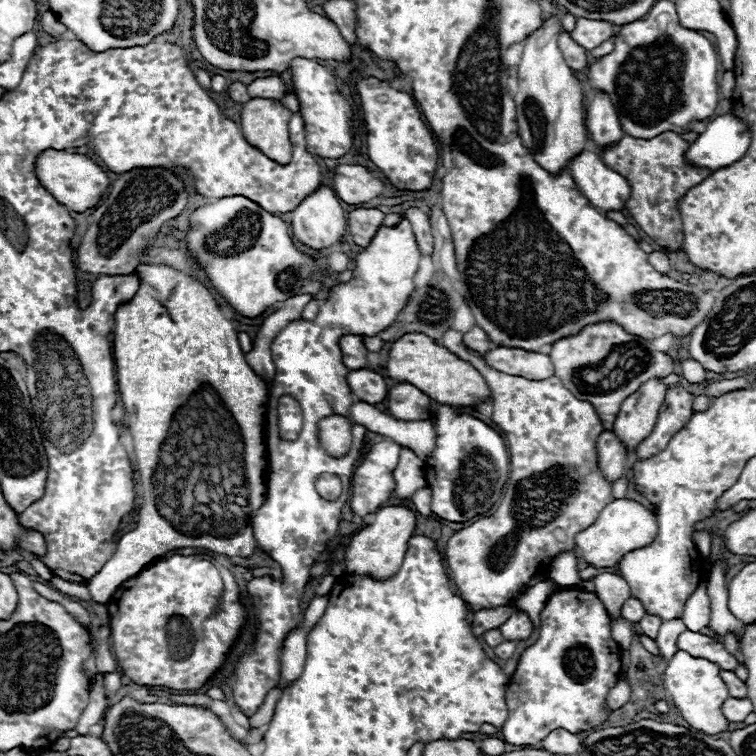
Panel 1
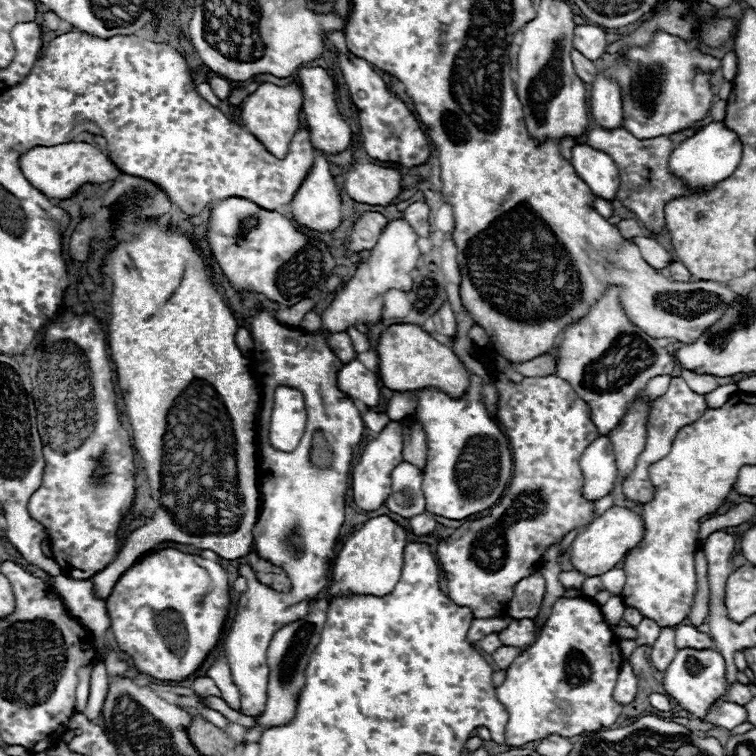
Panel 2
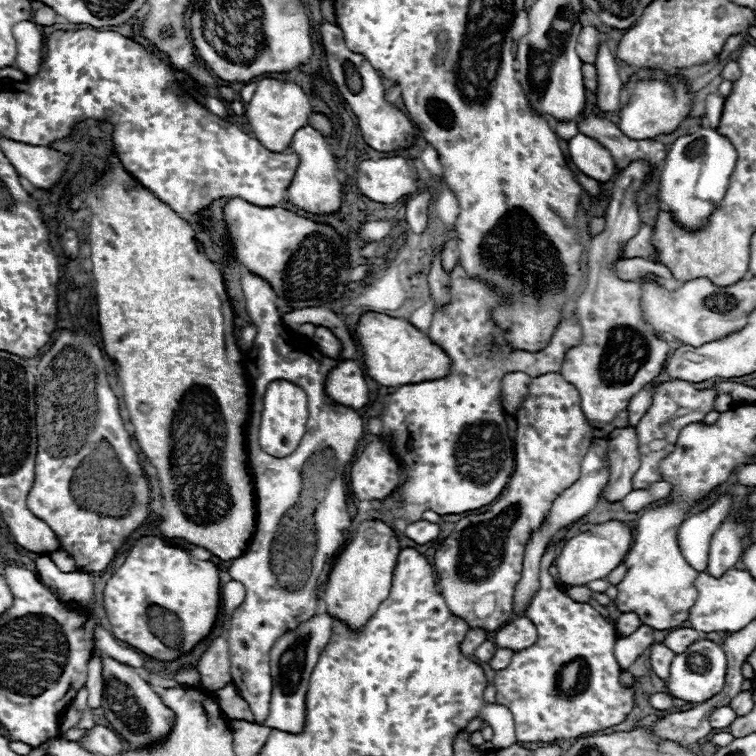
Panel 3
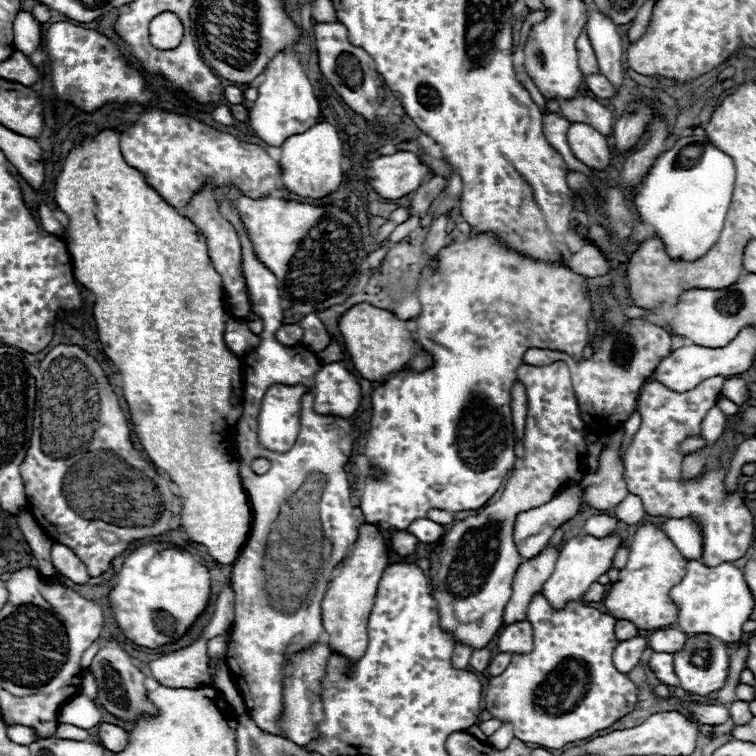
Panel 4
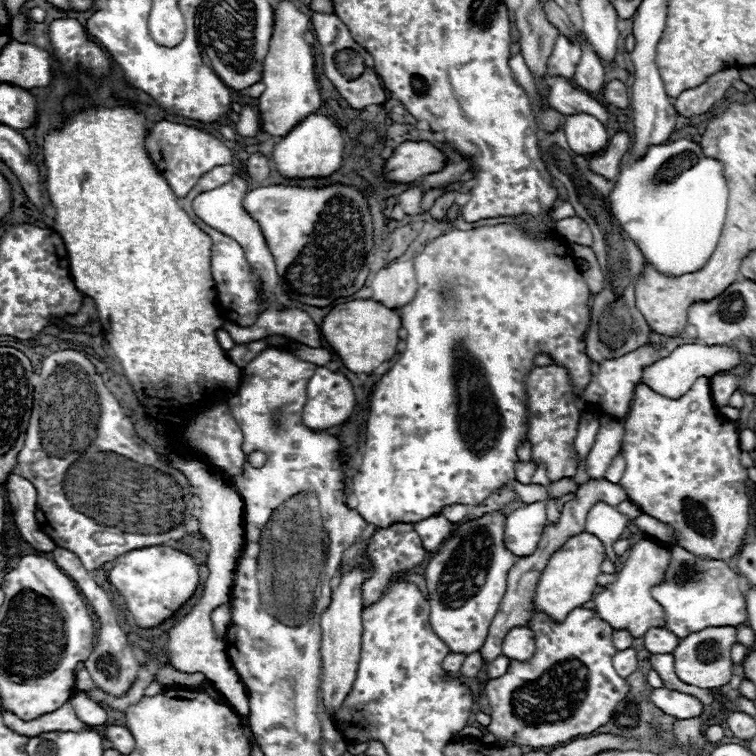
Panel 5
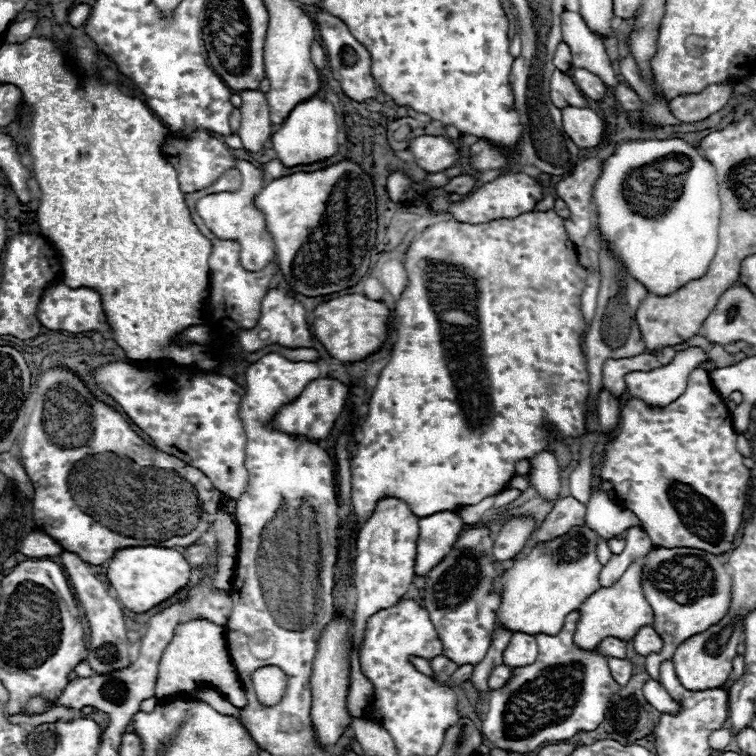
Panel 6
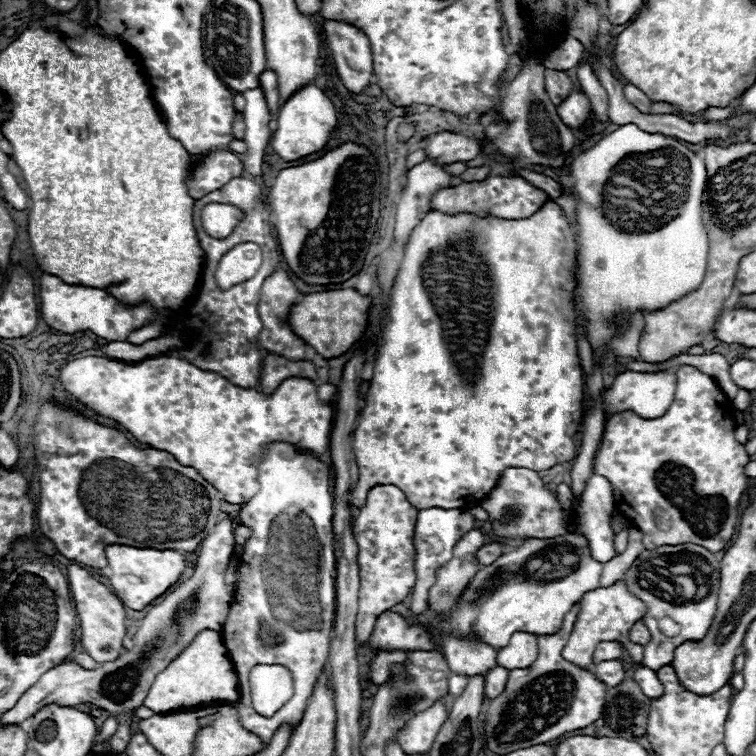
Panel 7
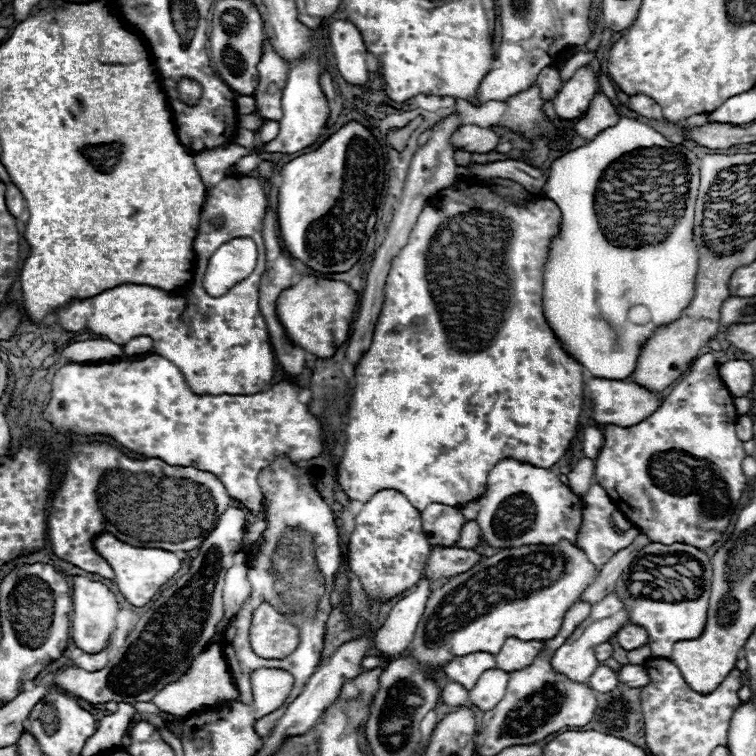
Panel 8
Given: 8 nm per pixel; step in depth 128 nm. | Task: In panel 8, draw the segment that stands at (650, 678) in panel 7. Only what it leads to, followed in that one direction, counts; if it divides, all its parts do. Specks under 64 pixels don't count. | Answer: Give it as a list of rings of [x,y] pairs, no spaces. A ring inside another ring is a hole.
[[[628,664],[628,666],[622,666],[618,672],[618,680],[622,684],[628,684],[630,688],[642,688],[650,682],[644,666],[638,666],[638,664]]]

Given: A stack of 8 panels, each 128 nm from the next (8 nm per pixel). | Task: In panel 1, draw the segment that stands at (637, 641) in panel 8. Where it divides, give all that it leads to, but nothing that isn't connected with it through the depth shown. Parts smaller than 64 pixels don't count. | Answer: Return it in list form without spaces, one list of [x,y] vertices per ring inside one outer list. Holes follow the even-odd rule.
[[[692,630],[682,632],[678,636],[678,650],[684,650],[696,658],[708,658],[716,662],[722,670],[736,670],[738,666],[738,660],[730,656],[716,638],[710,638],[700,632],[692,632]]]

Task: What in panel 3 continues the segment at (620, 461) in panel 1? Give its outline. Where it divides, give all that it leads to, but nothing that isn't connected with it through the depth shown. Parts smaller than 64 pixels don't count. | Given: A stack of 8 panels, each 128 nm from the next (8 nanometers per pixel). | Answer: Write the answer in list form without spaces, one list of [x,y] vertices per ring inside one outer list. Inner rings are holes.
[[[596,438],[596,440],[592,442],[592,446],[588,448],[586,456],[582,458],[582,464],[580,464],[580,478],[578,478],[578,482],[574,482],[570,488],[566,488],[566,490],[564,490],[564,492],[554,500],[554,504],[552,504],[552,508],[550,508],[548,518],[544,520],[544,524],[542,524],[538,530],[534,530],[534,532],[530,534],[530,540],[528,540],[528,544],[526,544],[526,550],[524,550],[524,576],[522,576],[522,580],[518,582],[518,586],[516,586],[516,596],[514,596],[514,614],[522,614],[522,612],[526,610],[526,606],[528,606],[530,598],[532,598],[532,596],[534,596],[534,592],[538,590],[540,558],[542,558],[544,548],[546,548],[546,544],[550,542],[550,538],[552,538],[560,528],[564,528],[564,526],[568,526],[568,524],[576,522],[578,518],[586,516],[586,514],[596,506],[596,502],[598,502],[598,498],[600,498],[600,492],[604,490],[606,482],[608,482],[606,440]]]

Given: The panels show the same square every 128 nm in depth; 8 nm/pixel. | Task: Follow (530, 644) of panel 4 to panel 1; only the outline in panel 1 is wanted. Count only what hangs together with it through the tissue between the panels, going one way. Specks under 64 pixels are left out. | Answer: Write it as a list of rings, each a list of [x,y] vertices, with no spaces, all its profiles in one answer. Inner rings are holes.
[[[514,610],[514,614],[500,626],[500,632],[506,640],[520,642],[520,640],[526,640],[532,636],[534,626],[532,626],[532,620],[524,612]]]

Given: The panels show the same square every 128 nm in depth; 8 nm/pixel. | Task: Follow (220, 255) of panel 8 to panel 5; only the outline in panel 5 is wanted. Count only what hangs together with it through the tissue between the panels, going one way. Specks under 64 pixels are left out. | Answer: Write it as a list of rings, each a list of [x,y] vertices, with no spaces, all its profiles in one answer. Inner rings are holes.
[[[242,168],[234,174],[232,178],[232,184],[224,184],[216,190],[210,190],[210,192],[204,192],[200,196],[194,198],[192,202],[192,208],[196,212],[196,216],[200,216],[200,220],[204,220],[208,226],[216,228],[218,232],[224,232],[226,236],[232,236],[242,248],[244,248],[244,254],[246,254],[246,260],[250,264],[250,268],[254,270],[254,274],[260,278],[262,282],[262,288],[264,288],[264,296],[270,298],[272,304],[276,304],[276,298],[274,298],[274,288],[278,284],[278,274],[276,274],[276,264],[274,264],[274,258],[272,258],[272,252],[262,236],[262,230],[258,226],[258,222],[244,210],[242,206],[242,200],[244,196],[248,194],[250,190],[250,182],[246,180]]]

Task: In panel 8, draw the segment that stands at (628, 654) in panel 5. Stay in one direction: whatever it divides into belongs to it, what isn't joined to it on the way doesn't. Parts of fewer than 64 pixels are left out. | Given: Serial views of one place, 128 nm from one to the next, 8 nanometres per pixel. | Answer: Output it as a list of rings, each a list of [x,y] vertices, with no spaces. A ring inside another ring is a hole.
[[[598,666],[594,670],[594,674],[590,676],[590,680],[588,680],[588,686],[594,692],[610,692],[612,688],[616,688],[616,684],[618,684],[616,672],[610,670],[608,666]]]

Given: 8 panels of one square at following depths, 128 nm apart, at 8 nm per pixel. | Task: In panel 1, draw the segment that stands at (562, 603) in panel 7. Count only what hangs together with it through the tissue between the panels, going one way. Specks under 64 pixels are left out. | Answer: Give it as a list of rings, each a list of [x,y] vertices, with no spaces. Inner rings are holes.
[[[614,500],[604,506],[592,526],[576,534],[576,554],[594,568],[610,568],[620,562],[620,558],[636,548],[642,548],[654,540],[658,532],[656,516],[634,500]]]

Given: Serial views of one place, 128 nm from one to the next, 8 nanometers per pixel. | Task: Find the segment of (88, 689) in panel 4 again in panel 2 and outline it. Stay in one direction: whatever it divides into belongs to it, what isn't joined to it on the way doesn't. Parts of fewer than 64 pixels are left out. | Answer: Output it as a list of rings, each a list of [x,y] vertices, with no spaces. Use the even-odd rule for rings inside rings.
[[[96,662],[90,672],[90,698],[88,698],[88,706],[84,710],[84,716],[88,720],[94,720],[102,714],[106,692],[108,692],[108,672],[102,662]]]

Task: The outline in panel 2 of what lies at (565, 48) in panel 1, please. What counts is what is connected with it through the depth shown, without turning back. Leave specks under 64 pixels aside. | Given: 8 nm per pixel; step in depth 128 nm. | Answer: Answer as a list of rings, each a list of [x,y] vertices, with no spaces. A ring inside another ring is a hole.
[[[574,50],[572,52],[572,64],[574,64],[574,70],[580,76],[580,80],[584,80],[586,84],[594,82],[594,76],[598,72],[596,66],[594,66],[594,62],[588,62],[588,58],[584,58],[578,50]]]

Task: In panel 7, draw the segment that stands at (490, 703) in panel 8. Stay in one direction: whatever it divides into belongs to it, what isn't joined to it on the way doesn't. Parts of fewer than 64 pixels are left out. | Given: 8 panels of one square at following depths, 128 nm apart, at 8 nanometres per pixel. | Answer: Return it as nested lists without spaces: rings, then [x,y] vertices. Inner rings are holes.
[[[502,666],[492,668],[484,680],[484,696],[488,700],[494,700],[496,696],[500,696],[500,692],[504,692],[506,682],[508,682],[508,670]]]

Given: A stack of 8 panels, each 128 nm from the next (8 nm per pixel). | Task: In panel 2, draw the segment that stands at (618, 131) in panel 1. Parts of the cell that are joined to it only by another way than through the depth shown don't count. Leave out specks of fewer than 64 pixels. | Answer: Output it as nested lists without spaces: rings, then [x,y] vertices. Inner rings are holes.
[[[604,72],[596,74],[590,92],[590,114],[598,126],[618,128],[622,124],[622,96],[616,80],[608,78]]]

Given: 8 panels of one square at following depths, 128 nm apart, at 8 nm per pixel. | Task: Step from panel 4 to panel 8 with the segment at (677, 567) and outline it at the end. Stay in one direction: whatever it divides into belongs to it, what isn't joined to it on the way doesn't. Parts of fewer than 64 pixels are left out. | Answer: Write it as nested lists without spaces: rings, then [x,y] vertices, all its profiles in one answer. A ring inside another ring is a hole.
[[[608,594],[606,598],[602,598],[598,604],[592,604],[592,612],[590,616],[572,632],[572,636],[554,652],[552,656],[552,670],[560,672],[564,676],[568,676],[570,680],[576,680],[580,684],[584,684],[592,672],[598,668],[598,660],[594,656],[594,646],[602,644],[604,640],[612,638],[624,624],[628,624],[628,612],[624,608],[624,604],[614,596]]]

